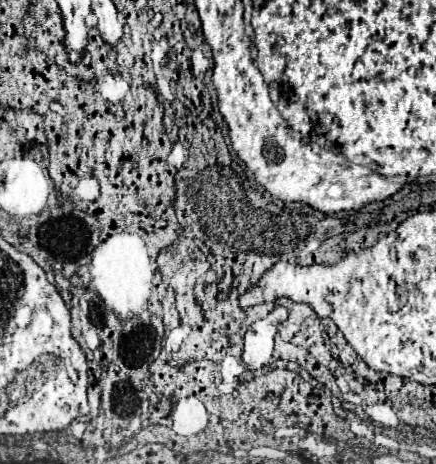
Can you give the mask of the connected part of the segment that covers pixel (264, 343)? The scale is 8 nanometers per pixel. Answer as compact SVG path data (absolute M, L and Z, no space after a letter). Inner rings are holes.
M277 305L265 319L255 321L245 333L245 351L243 361L249 369L261 369L269 363L273 355L273 337L277 333L277 325L289 317L289 309Z

